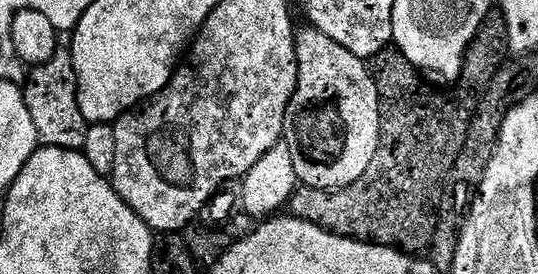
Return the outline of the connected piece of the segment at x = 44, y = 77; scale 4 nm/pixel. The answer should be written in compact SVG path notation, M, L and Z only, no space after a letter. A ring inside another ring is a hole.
M58 50L51 60L43 66L36 66L22 84L26 110L30 110L30 118L34 118L34 126L41 141L50 148L83 149L89 123L82 118L82 110L78 110L76 89L72 75L72 58L67 51Z

